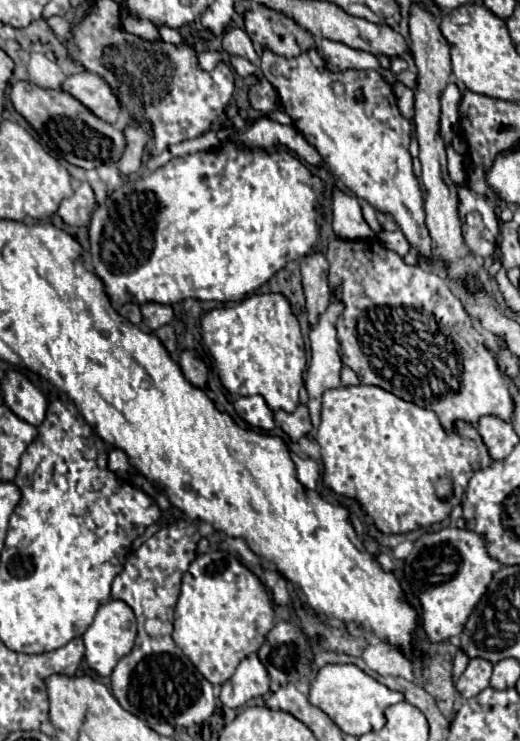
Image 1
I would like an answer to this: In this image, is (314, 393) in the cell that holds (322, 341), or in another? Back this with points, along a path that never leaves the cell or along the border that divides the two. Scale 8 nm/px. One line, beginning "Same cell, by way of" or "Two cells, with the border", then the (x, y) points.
Same cell, by way of (322, 367)

